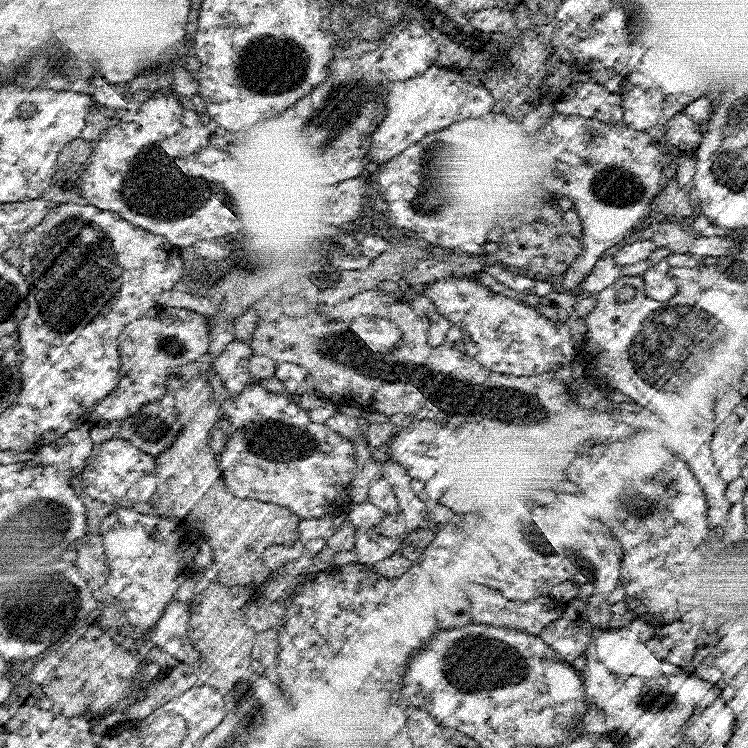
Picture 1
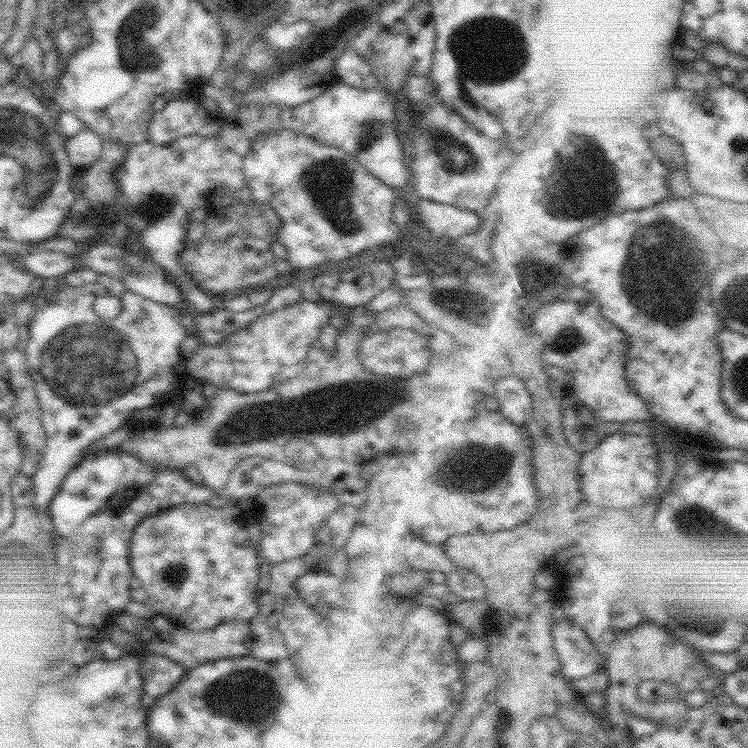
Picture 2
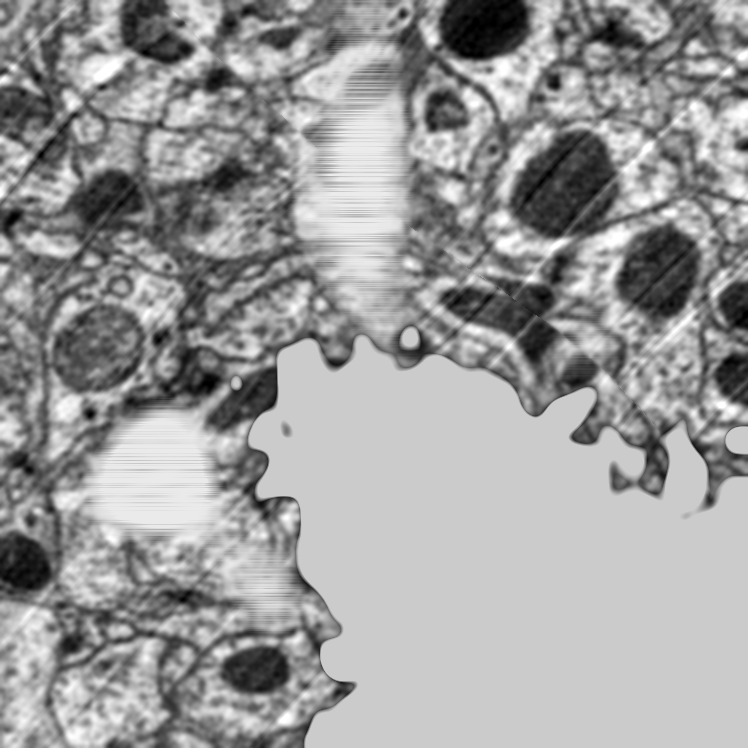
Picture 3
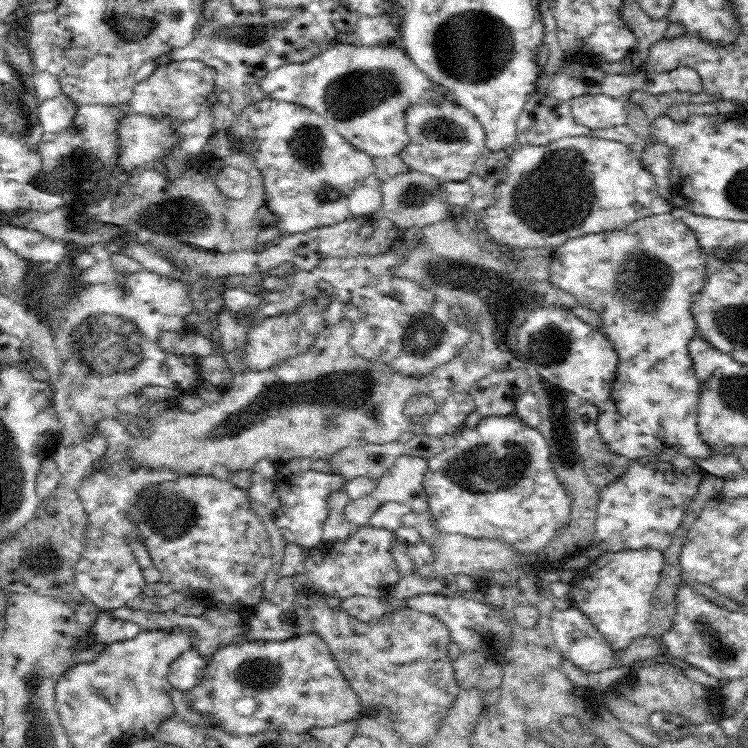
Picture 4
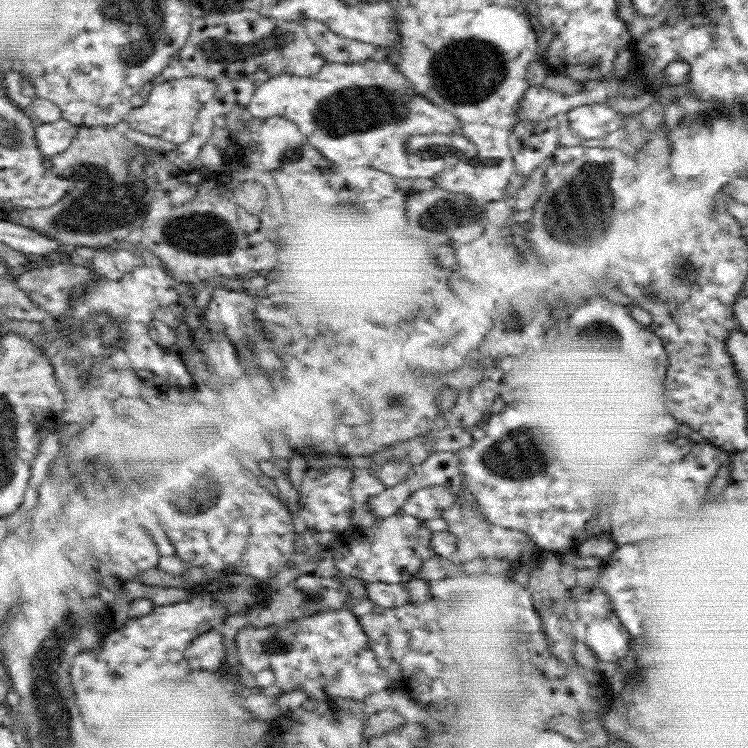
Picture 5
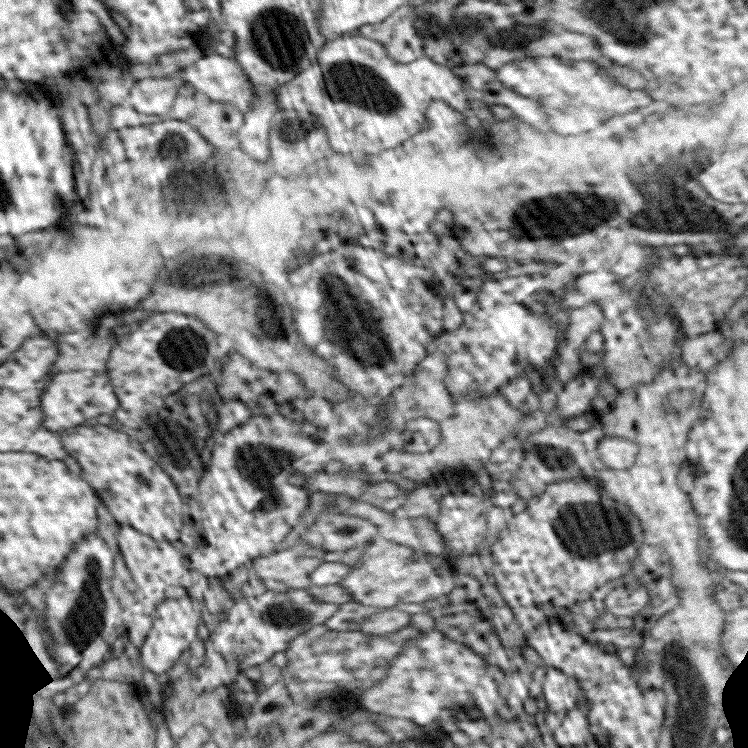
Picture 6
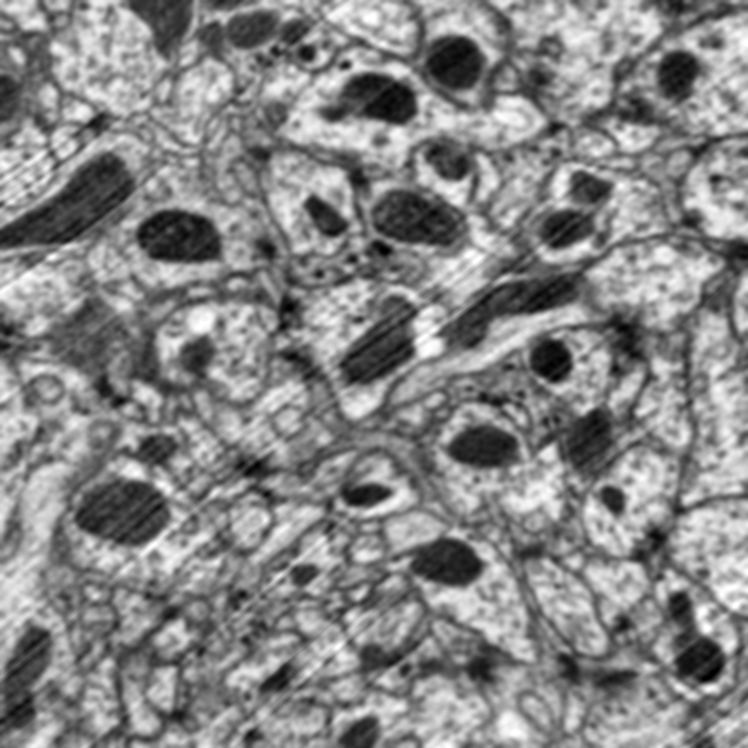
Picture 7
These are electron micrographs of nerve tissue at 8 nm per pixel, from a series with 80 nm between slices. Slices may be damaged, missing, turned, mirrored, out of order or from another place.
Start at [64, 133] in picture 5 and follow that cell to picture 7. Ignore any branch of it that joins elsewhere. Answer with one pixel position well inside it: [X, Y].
[64, 139]

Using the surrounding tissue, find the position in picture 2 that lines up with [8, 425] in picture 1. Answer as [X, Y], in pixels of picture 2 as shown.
[731, 423]

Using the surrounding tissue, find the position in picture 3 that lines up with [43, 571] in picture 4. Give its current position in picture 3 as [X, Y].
[27, 576]

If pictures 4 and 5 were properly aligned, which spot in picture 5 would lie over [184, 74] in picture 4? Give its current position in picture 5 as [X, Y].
[178, 94]

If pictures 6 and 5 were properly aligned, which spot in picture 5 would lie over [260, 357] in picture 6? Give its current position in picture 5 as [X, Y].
[528, 347]

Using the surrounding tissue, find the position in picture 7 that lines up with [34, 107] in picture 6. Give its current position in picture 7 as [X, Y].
[716, 157]

